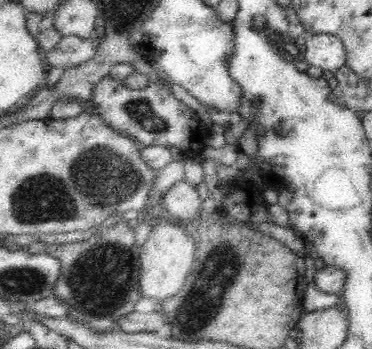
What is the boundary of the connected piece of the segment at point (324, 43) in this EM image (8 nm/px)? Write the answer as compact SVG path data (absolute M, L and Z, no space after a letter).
M311 34L305 36L305 51L298 58L309 67L333 72L347 63L342 41L330 34Z

